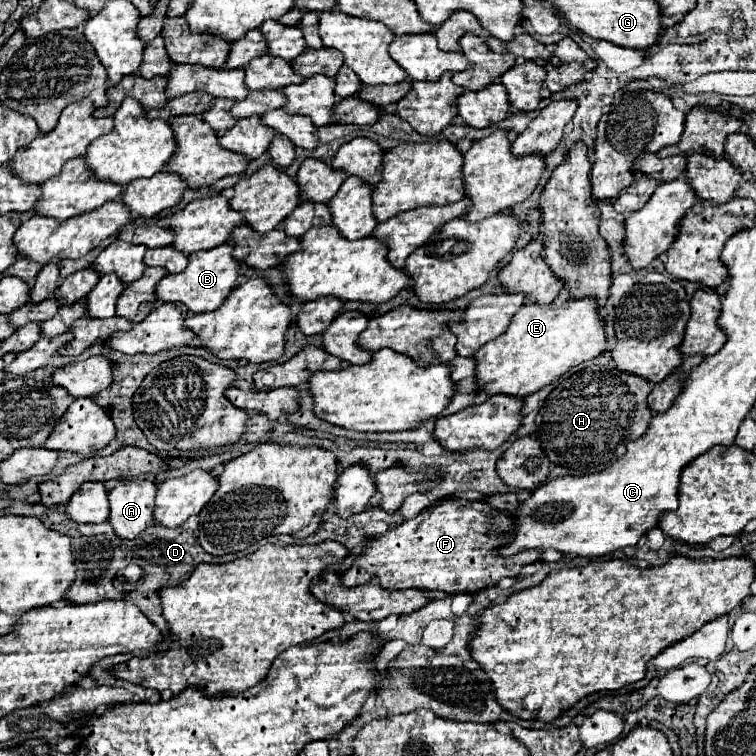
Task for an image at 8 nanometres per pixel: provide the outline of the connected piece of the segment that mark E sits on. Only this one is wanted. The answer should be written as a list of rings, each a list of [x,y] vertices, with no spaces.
[[[566,300],[560,308],[554,304],[526,304],[510,322],[508,330],[484,344],[476,354],[476,384],[488,396],[508,394],[526,398],[550,382],[558,380],[570,368],[600,356],[608,346],[604,320],[600,318],[596,300]]]

